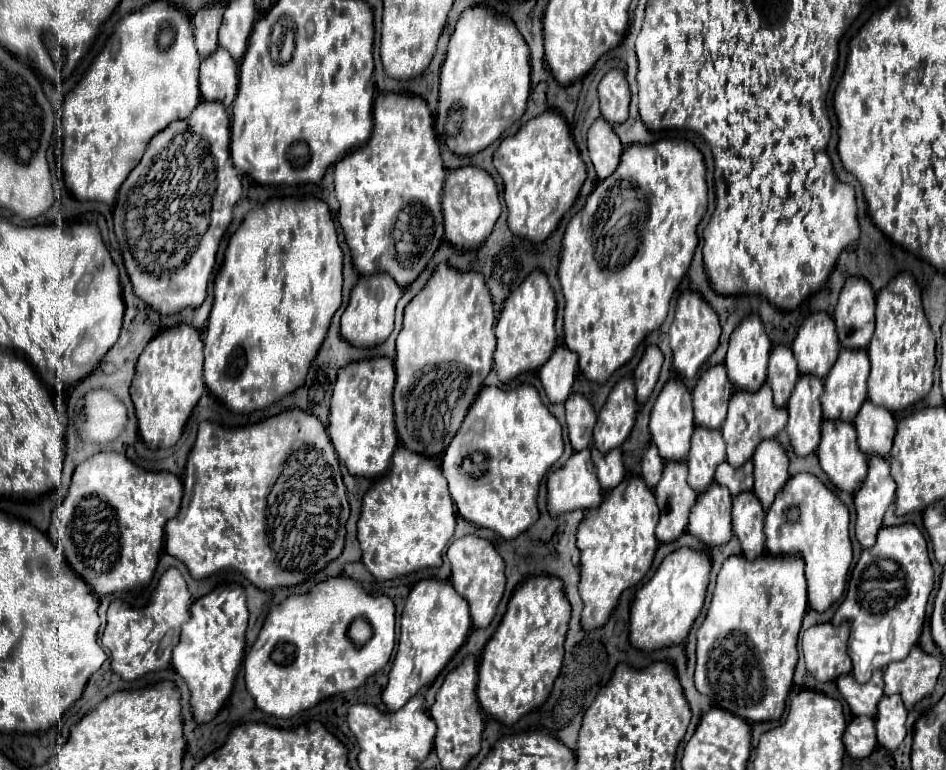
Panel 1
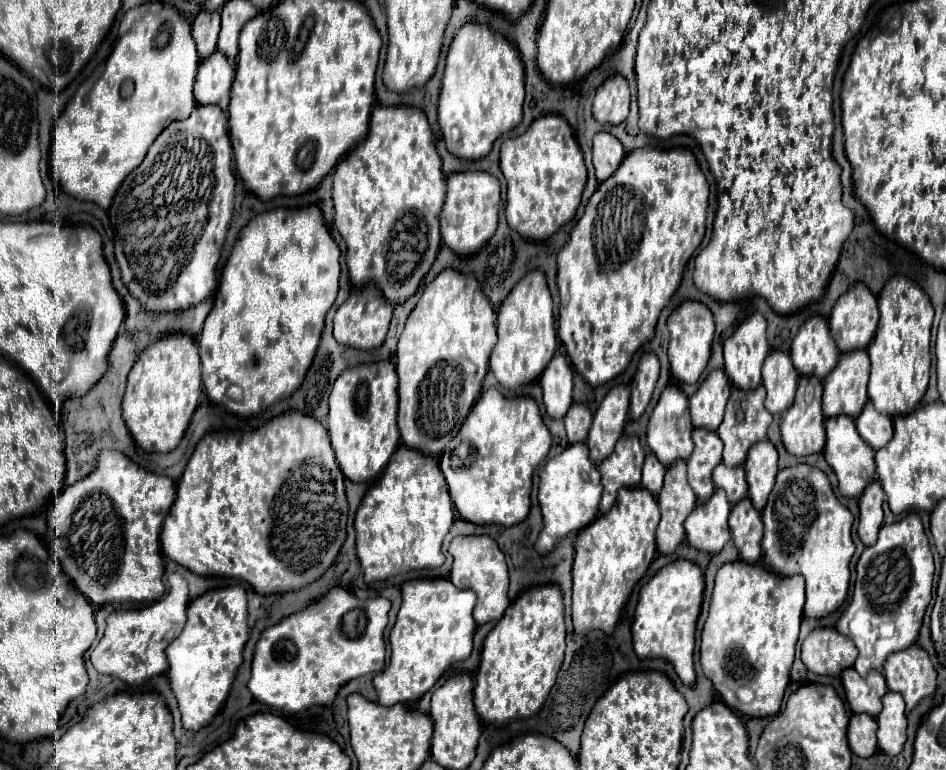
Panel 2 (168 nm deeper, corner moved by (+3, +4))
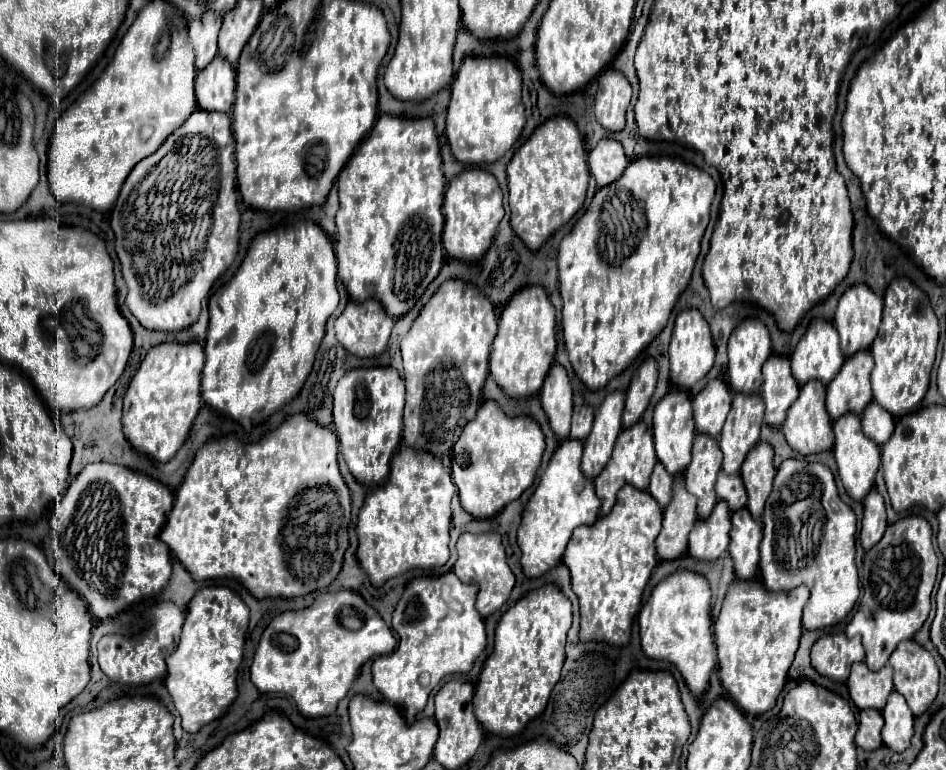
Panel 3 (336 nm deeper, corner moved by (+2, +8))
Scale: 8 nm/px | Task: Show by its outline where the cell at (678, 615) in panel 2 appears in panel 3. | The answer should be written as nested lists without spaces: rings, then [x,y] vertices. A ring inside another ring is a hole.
[[[681,570],[663,578],[639,612],[641,646],[653,660],[673,662],[683,674],[693,696],[703,696],[709,688],[711,674],[717,666],[717,646],[711,620],[711,588],[709,582],[695,572]]]

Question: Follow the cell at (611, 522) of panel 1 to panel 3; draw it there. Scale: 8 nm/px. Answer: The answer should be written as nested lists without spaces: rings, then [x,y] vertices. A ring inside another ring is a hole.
[[[625,484],[617,492],[613,510],[593,526],[579,526],[563,554],[571,572],[573,592],[581,604],[581,642],[605,642],[625,646],[631,638],[631,624],[641,610],[641,596],[657,566],[655,538],[661,530],[661,508],[645,490]]]

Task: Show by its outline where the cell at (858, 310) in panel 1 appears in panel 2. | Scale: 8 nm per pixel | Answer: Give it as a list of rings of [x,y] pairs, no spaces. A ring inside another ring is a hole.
[[[856,282],[836,300],[828,322],[840,352],[866,348],[878,326],[878,300],[864,282]]]

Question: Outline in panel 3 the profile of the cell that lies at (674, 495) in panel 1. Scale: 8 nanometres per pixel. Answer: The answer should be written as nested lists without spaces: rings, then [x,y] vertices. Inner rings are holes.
[[[675,478],[673,500],[663,512],[663,528],[657,536],[657,554],[661,560],[675,560],[685,554],[687,536],[697,520],[695,498],[685,490],[683,478]]]

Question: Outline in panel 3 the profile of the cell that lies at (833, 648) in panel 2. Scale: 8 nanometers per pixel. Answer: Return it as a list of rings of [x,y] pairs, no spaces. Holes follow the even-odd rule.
[[[829,634],[819,638],[811,648],[811,664],[821,674],[835,682],[847,682],[849,670],[855,662],[865,658],[861,638],[847,638],[845,634]]]

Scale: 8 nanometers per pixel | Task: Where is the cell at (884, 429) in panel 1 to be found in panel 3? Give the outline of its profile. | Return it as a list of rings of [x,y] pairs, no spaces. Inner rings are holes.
[[[871,402],[865,412],[861,414],[861,424],[863,424],[863,430],[865,434],[875,440],[879,446],[883,446],[891,434],[893,434],[893,428],[895,428],[895,422],[893,422],[893,416],[881,408],[877,402]]]

